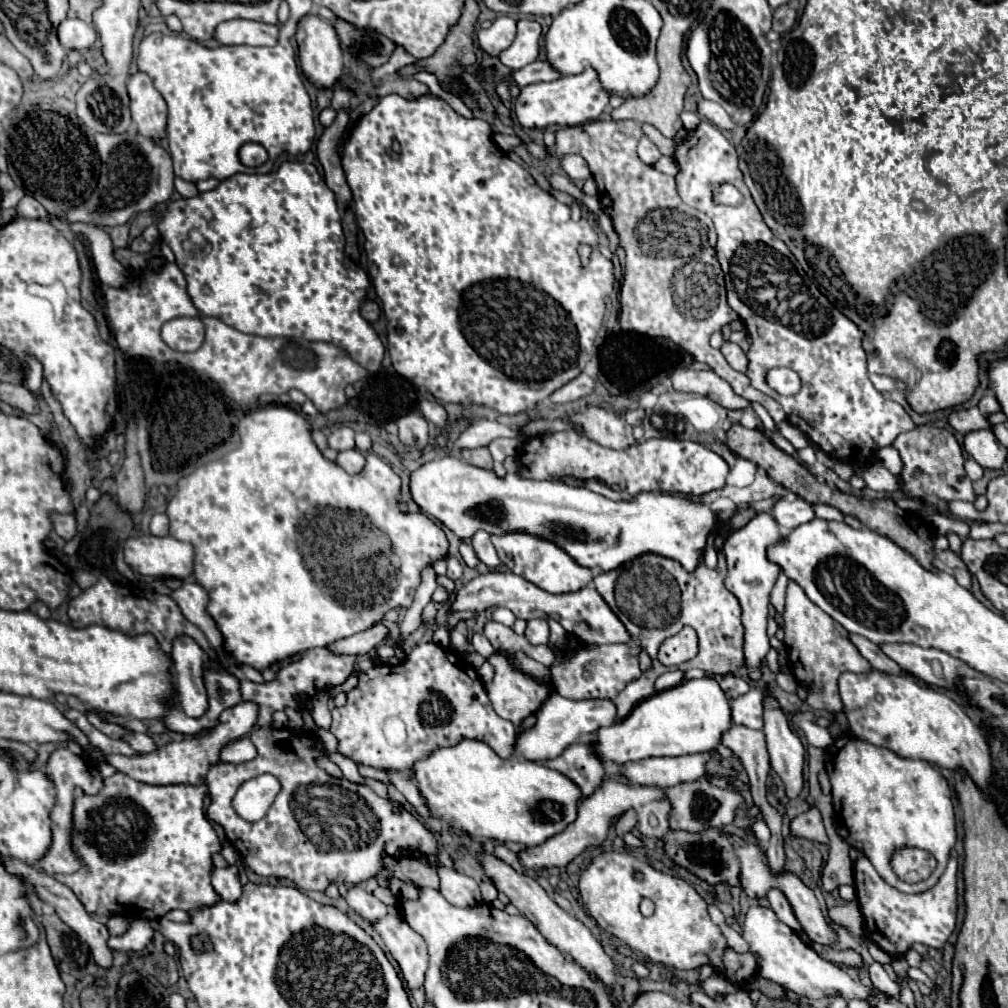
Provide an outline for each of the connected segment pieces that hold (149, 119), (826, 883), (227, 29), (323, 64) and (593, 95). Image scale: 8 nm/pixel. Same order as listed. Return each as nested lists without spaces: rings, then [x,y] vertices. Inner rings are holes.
[[[144,72],[130,76],[126,88],[130,96],[130,114],[138,132],[160,142],[166,136],[166,102],[162,94]]]
[[[832,816],[826,820],[826,832],[828,832],[828,846],[830,846],[830,856],[828,864],[824,866],[822,874],[822,888],[826,892],[832,892],[840,884],[850,884],[852,880],[852,860],[848,856],[848,844],[838,836]]]
[[[226,20],[216,26],[214,40],[224,46],[248,44],[248,46],[274,46],[278,42],[278,26],[270,26],[254,20]]]
[[[310,14],[300,20],[296,42],[300,68],[308,82],[322,90],[334,86],[342,76],[342,50],[334,26]]]
[[[584,70],[576,76],[562,76],[552,82],[528,84],[520,90],[514,102],[514,112],[524,128],[546,128],[546,126],[578,126],[588,120],[596,120],[610,102],[610,92],[602,90],[596,70]]]

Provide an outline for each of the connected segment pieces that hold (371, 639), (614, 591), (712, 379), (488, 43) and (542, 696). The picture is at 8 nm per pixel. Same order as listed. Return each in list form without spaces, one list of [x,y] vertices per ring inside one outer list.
[[[374,624],[372,628],[364,630],[364,632],[358,632],[350,638],[344,638],[344,640],[338,640],[338,642],[332,642],[328,648],[332,654],[338,654],[338,656],[364,656],[364,654],[370,654],[376,646],[380,646],[386,638],[388,630],[380,624]]]
[[[722,552],[718,554],[718,566],[714,570],[702,564],[696,568],[694,574],[690,574],[670,558],[644,554],[620,566],[618,570],[604,572],[594,578],[596,590],[604,596],[611,610],[625,626],[628,626],[630,634],[640,640],[642,648],[652,658],[652,670],[644,672],[638,680],[630,682],[616,696],[614,702],[618,708],[618,716],[616,716],[618,722],[624,720],[638,702],[654,694],[654,680],[660,674],[668,672],[668,668],[658,660],[658,648],[668,636],[680,632],[680,628],[684,628],[686,624],[692,626],[696,634],[700,634],[700,650],[692,660],[680,664],[678,670],[702,668],[708,674],[728,674],[744,664],[744,654],[742,654],[744,626],[740,620],[742,608],[738,598],[734,598],[734,594],[726,590],[724,578],[726,578],[726,558]]]
[[[678,368],[672,372],[672,384],[676,390],[692,392],[700,396],[708,396],[728,410],[748,408],[750,402],[738,394],[734,394],[732,386],[714,372],[698,372],[692,368]]]
[[[498,16],[488,30],[478,30],[478,40],[484,52],[490,56],[498,56],[506,50],[516,38],[516,18]]]
[[[494,652],[488,662],[494,668],[494,680],[492,684],[486,686],[488,690],[488,698],[494,706],[494,712],[506,720],[510,720],[514,726],[518,726],[526,716],[536,714],[536,710],[542,706],[542,702],[546,702],[546,698],[552,694],[552,684],[550,682],[540,682],[534,676],[522,672],[520,668],[516,668],[510,662],[510,656],[504,652]]]

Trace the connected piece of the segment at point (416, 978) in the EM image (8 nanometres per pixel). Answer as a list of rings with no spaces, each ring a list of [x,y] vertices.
[[[392,914],[384,916],[374,930],[382,936],[388,952],[398,962],[400,972],[410,990],[416,990],[424,984],[424,974],[428,968],[428,948],[424,938],[414,932],[402,918]]]

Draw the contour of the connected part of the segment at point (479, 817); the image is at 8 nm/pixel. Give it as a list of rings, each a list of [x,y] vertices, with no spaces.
[[[462,740],[452,748],[436,750],[432,756],[418,760],[414,772],[420,792],[428,800],[432,814],[440,816],[448,826],[458,828],[478,840],[492,838],[496,842],[518,842],[530,848],[538,846],[548,838],[566,830],[566,826],[576,820],[578,800],[582,798],[578,786],[564,774],[530,760],[522,762],[512,758],[510,760],[498,758],[498,754],[490,750],[490,746],[474,740]]]

